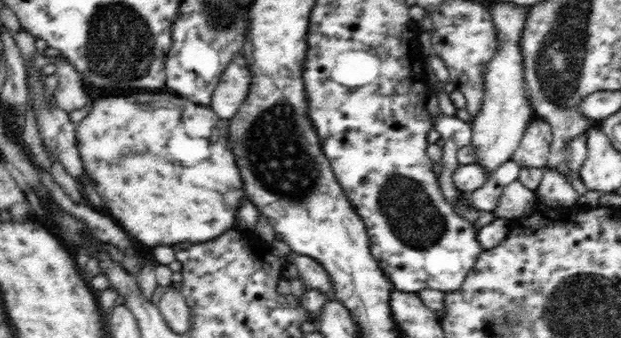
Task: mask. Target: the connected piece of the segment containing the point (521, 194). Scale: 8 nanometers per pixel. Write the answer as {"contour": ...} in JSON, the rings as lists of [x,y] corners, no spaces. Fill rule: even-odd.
{"contour":[[[517,180],[505,188],[494,213],[507,220],[529,217],[534,214],[536,204],[536,194]]]}

